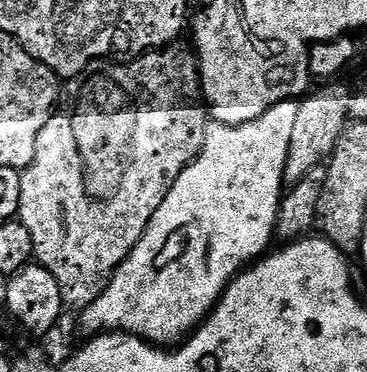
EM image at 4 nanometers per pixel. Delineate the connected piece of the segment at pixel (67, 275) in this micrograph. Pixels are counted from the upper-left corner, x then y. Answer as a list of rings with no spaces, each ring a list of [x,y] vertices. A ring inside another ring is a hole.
[[[169,45],[146,55],[133,58],[131,61],[104,61],[93,66],[87,73],[67,80],[66,94],[53,114],[52,120],[42,129],[36,157],[22,175],[22,201],[20,202],[19,222],[30,229],[30,237],[34,237],[36,253],[35,262],[45,267],[60,282],[60,292],[69,308],[83,309],[96,303],[98,297],[112,283],[116,270],[124,264],[128,254],[138,245],[138,241],[146,233],[154,213],[162,205],[162,201],[170,193],[170,189],[178,181],[180,174],[200,155],[202,145],[206,145],[208,128],[210,126],[210,111],[206,106],[204,86],[200,83],[200,60],[191,46]]]

